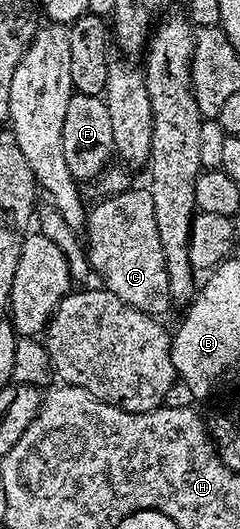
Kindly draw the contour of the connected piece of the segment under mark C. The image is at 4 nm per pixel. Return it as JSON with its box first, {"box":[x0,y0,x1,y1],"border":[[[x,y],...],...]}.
{"box":[86,187,170,318],"border":[[[147,187],[132,188],[129,192],[120,192],[109,200],[104,200],[96,209],[87,213],[86,233],[87,261],[93,273],[101,276],[103,287],[112,292],[122,302],[142,310],[146,314],[160,318],[170,308],[168,275],[166,262],[162,254],[162,238],[158,234],[158,222],[154,222],[154,198]]]}

